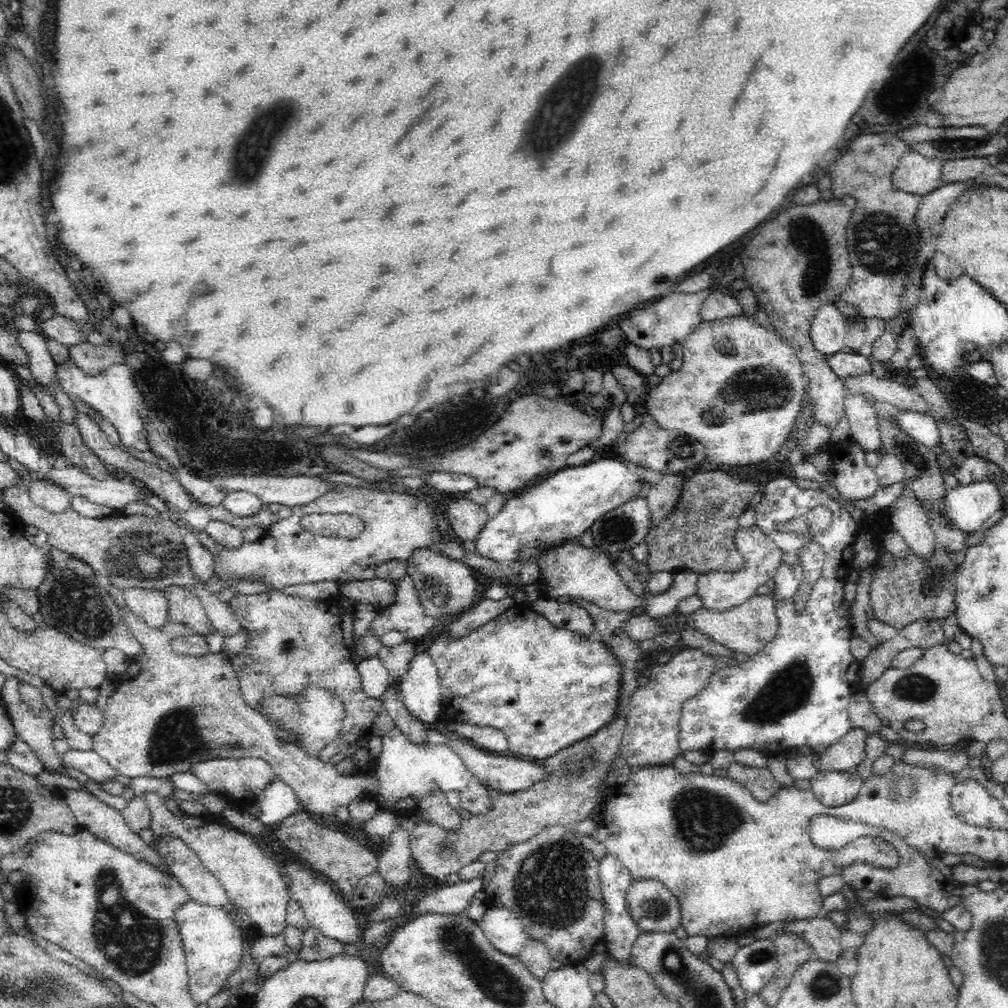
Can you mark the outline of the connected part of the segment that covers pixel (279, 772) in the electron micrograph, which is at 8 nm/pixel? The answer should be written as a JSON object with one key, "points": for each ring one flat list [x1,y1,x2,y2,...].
{"points":[[120,608,120,616,126,622,126,628,134,634,136,642,144,648,142,654,136,658,130,658,130,668,116,676,120,682,114,690,114,696,108,700,108,708,104,712,104,724,94,734,94,752,98,752,112,770,118,772,118,776,126,776,130,780,134,778,158,778,164,780,180,772,190,772,196,762,210,760,210,758,262,758,266,760,274,772,276,778,286,782,300,798,300,804,310,814,328,816,334,820,334,812,338,806,348,806,356,796,362,792,376,792,378,782,376,778,362,776,342,776,332,764,310,758,300,746,280,740,272,728,272,724,252,706,246,704,246,700,240,694,240,680,232,666,232,660,228,660,224,654,208,654,206,658,198,656,182,656,176,650,172,650,172,640,176,638,196,638,196,634,178,622,170,622,164,628,150,628,142,618,138,618,132,610]]}

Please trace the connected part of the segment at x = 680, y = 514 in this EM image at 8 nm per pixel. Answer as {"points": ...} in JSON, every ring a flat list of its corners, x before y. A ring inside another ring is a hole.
{"points":[[722,468,690,474,684,482,682,498,674,514,670,514,646,536,646,546,650,550,648,574,674,574,682,570,690,570,694,574,742,572,746,560,736,550,734,534,740,528,740,516,750,508,758,490,764,488,756,482,740,480,736,474,730,476]]}

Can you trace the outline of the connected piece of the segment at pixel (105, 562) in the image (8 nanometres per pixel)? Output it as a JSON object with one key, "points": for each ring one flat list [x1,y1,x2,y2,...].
{"points":[[30,486,2,490,2,494,6,506,10,506,26,526,34,526,46,532,48,548,64,552,72,562,88,564,96,574,108,576,110,584,122,590,142,588,160,592,164,592,168,586,182,586,200,598,208,612,208,618,224,638,232,638,242,630,242,624,238,622,230,604,214,596,208,582,200,582,200,578,194,576,188,548,184,544,184,530,176,522,170,522,164,516,146,518,126,514,112,514,108,518,84,518,72,508,62,514,52,514,32,502]]}

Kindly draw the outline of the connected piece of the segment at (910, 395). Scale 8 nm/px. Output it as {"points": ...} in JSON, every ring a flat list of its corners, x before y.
{"points":[[866,374,866,376,858,376,858,378,846,378,844,384,846,384,846,390,848,388,856,390,856,392,860,392,860,396,878,400,900,412,920,412,920,414,932,416,928,402,916,390,908,390,902,384,902,380,898,380,898,378,884,380,874,374]]}

